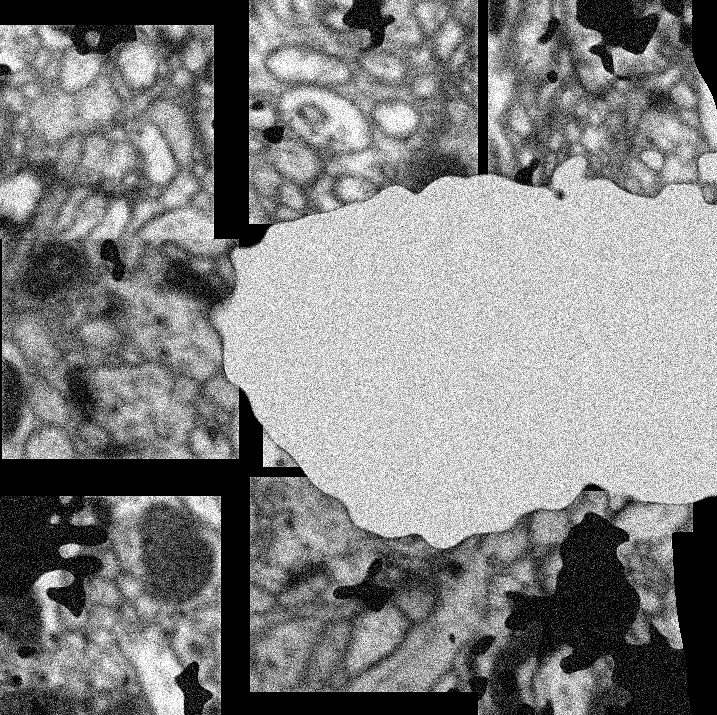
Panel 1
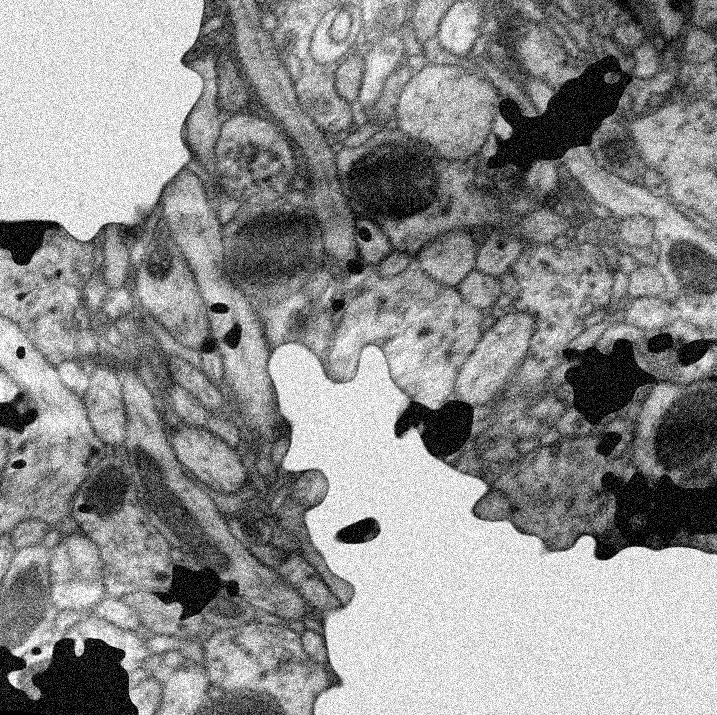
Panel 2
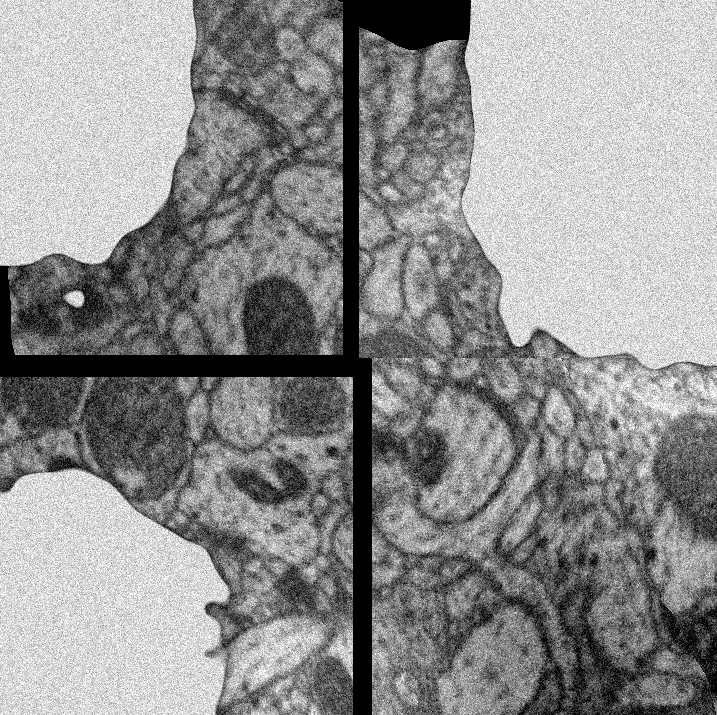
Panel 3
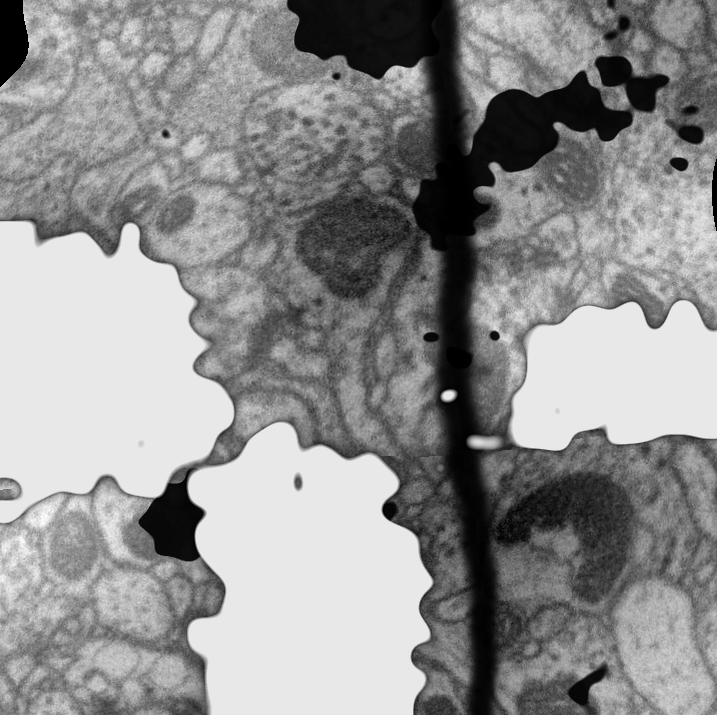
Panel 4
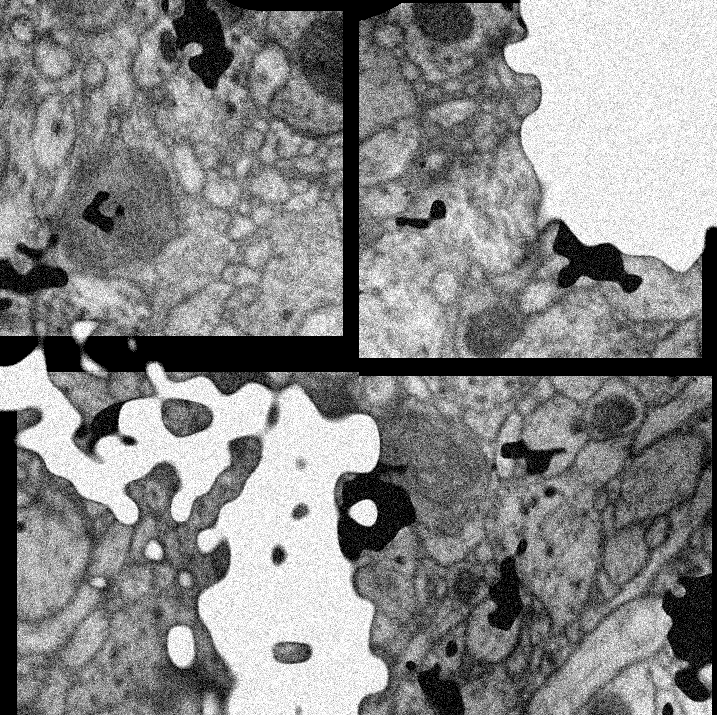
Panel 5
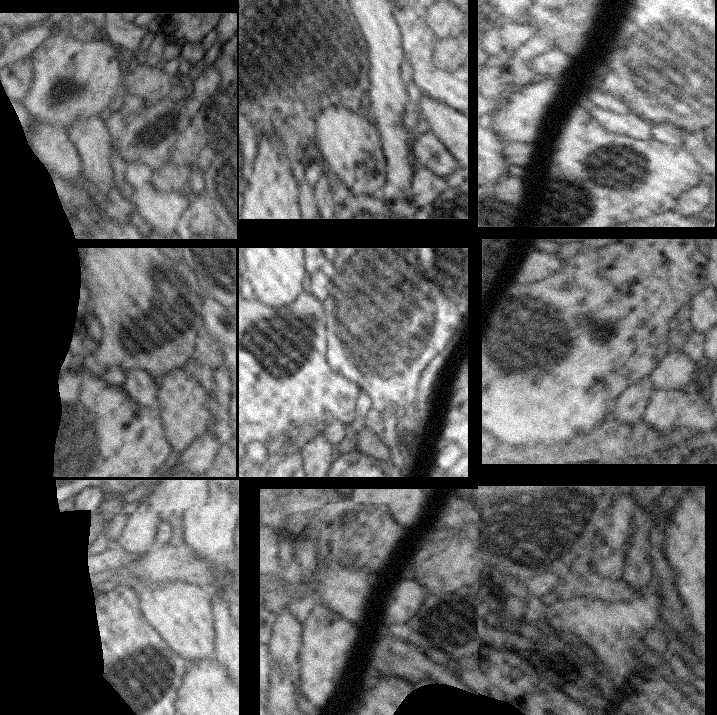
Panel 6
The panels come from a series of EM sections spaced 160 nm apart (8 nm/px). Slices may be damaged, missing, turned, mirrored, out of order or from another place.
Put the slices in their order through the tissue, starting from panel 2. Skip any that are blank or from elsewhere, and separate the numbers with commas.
2, 1, 4, 5, 3, 6

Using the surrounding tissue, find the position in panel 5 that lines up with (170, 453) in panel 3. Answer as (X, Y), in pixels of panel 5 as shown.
(475, 482)

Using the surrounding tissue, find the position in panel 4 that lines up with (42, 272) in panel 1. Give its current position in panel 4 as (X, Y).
(570, 166)

